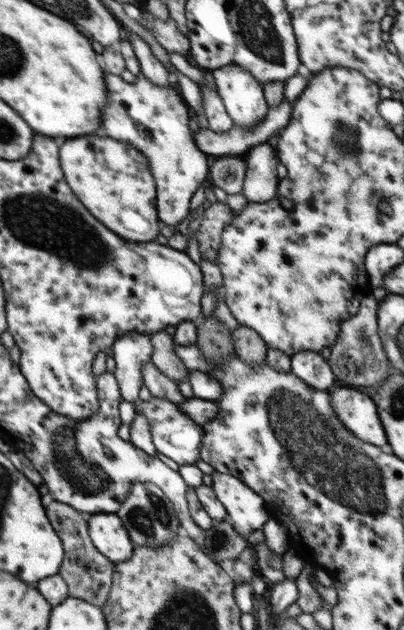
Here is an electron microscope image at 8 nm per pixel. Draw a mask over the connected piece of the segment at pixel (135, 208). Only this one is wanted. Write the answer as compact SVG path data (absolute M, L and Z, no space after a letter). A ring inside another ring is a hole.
M77 137L61 145L61 170L66 183L79 197L79 201L119 237L131 242L154 242L159 232L156 209L156 187L149 171L149 163L131 145L109 137ZM141 221L147 223L141 223Z

